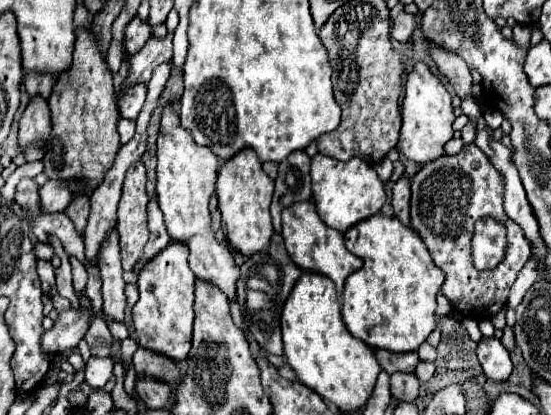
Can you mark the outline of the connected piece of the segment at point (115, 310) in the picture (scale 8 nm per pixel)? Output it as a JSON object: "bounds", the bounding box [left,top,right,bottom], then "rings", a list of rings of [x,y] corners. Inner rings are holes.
{"bounds":[99,229,125,321],"rings":[[[117,229],[107,233],[107,241],[103,241],[103,249],[99,249],[99,271],[103,279],[103,309],[115,319],[123,321],[125,313],[125,281],[121,269],[121,247]]]}

